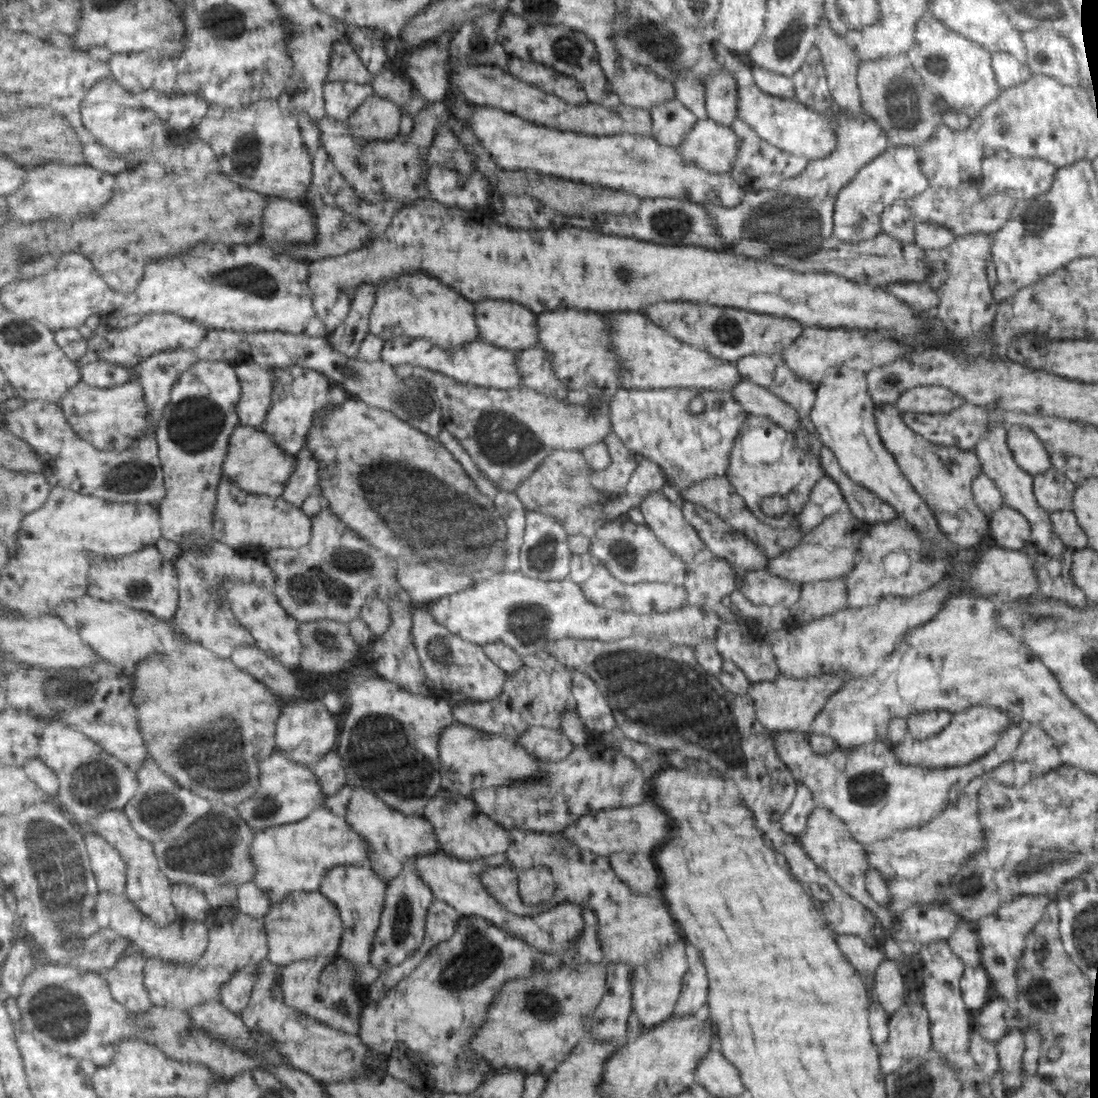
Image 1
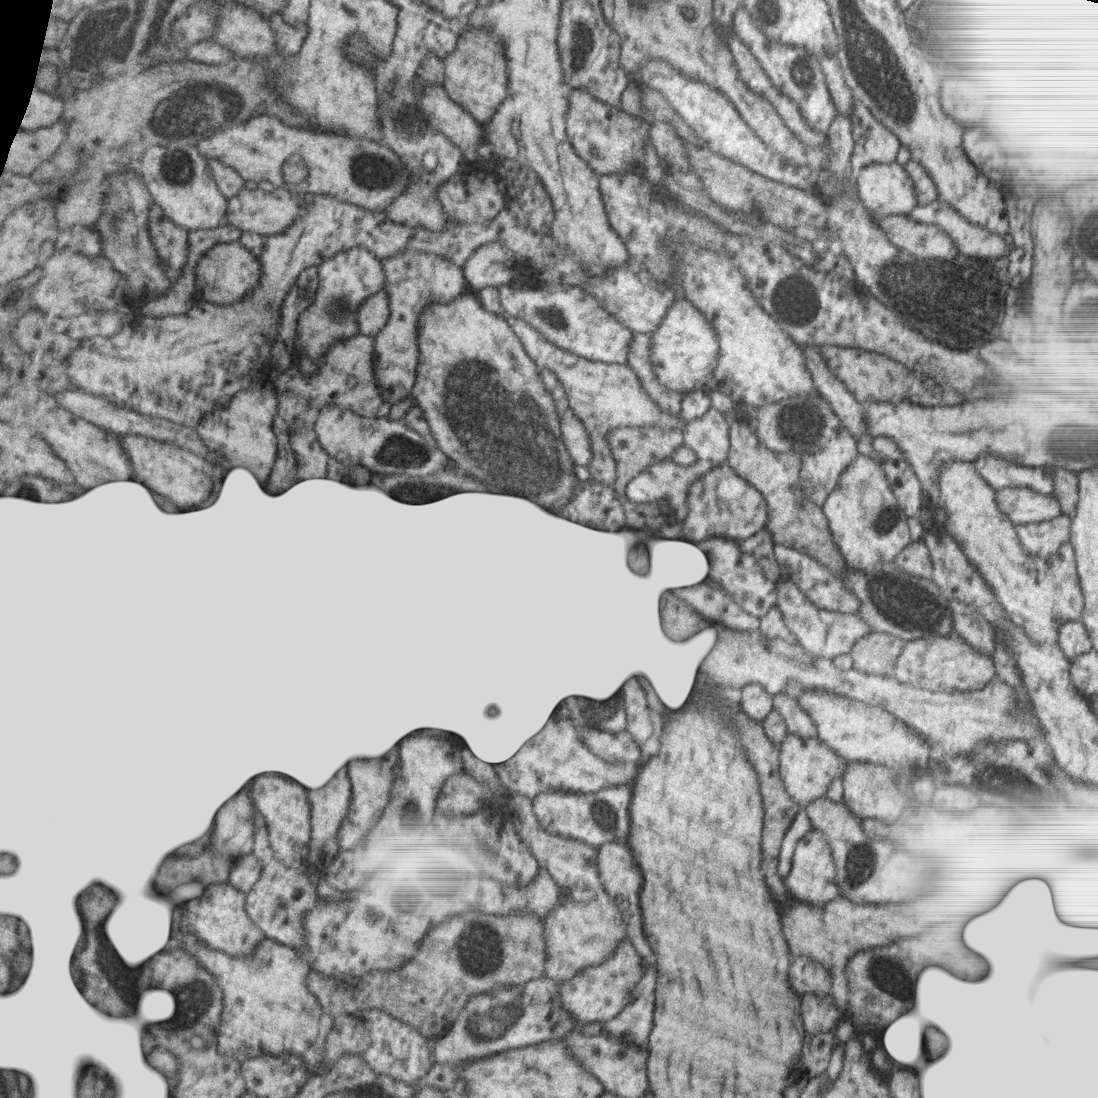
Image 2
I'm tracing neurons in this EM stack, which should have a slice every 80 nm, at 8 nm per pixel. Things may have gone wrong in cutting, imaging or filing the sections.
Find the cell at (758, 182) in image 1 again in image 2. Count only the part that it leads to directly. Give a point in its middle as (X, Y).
(973, 241)

